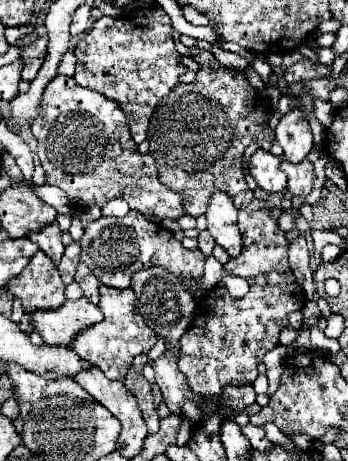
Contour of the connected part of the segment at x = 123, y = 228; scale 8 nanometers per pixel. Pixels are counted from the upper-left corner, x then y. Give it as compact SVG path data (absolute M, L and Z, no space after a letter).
M130 211L126 217L100 217L86 227L86 233L80 241L82 253L80 261L88 265L88 269L98 277L102 285L126 289L130 287L130 279L136 271L160 265L168 269L172 275L182 279L200 281L204 275L204 253L200 249L186 249L182 243L162 225L150 223L138 211Z

